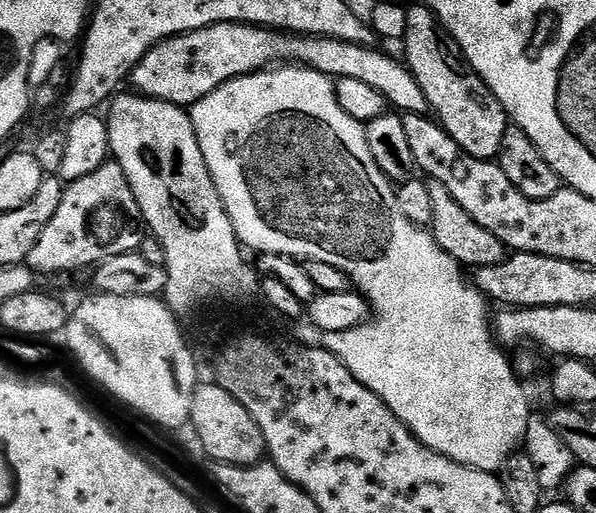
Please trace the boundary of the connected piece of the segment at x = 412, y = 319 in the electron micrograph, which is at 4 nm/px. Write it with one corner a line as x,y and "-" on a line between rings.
270,66
260,72
251,72
249,76
238,76
220,86
212,94
200,98
189,109
190,121
196,130
196,138
200,142
200,150
204,154
204,162
208,162
208,170
214,179
216,190
226,207
228,218
232,222
234,232
238,235
238,243
243,249
254,251
254,254
267,252
281,256
302,257
306,260
328,262
328,266
336,266
349,276
353,287
365,296
370,303
373,319
365,325
366,340
350,340
354,338
338,338
332,351
341,360
357,380
372,394
376,394
404,422
407,430
424,446
452,458
469,468
484,470
495,474
501,473
504,462
514,452
523,447
528,422
532,415
530,400
522,389
519,373
512,360
500,347
492,331
492,312
486,309
487,297
483,296
469,279
466,280
463,269
436,243
429,231
417,228
398,214
398,201
391,180
376,166
376,158
372,158
372,150
368,150
368,138
364,125
356,118
344,114
340,110
340,102
334,93
335,81
331,77
320,74
311,68
301,66

